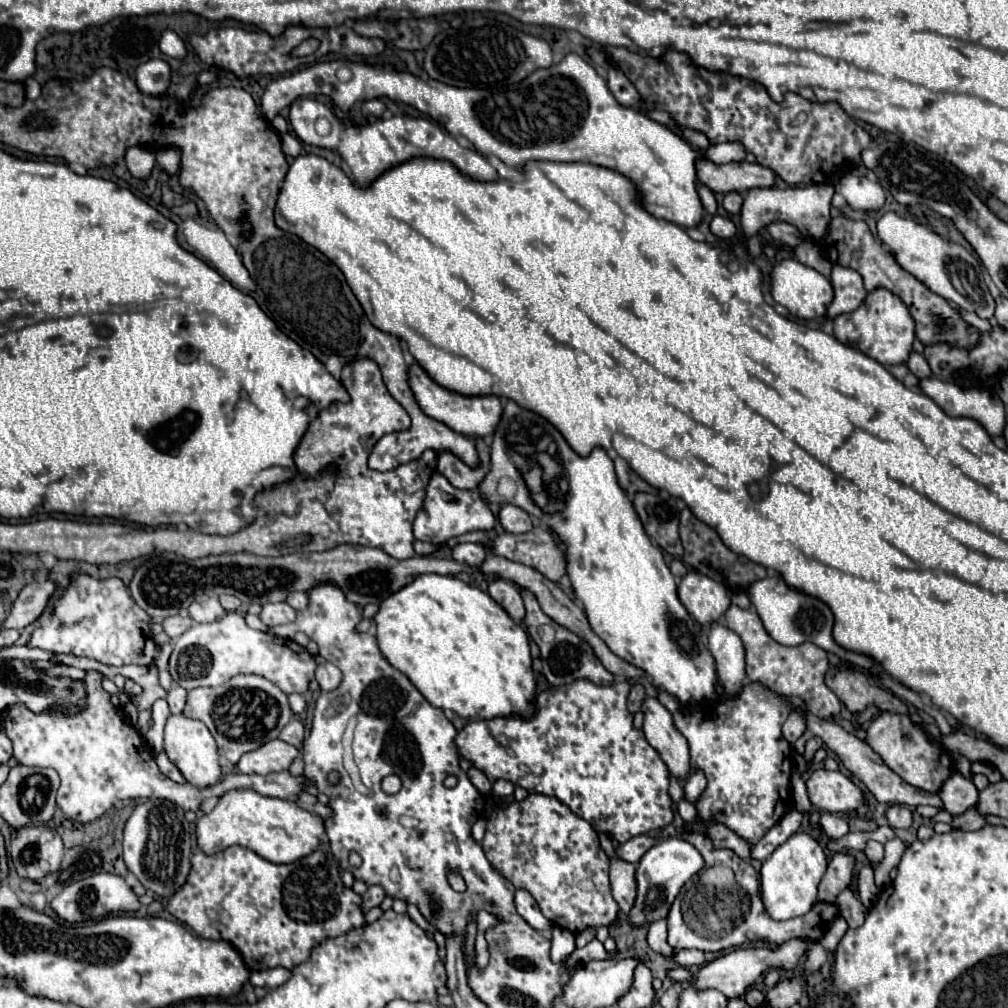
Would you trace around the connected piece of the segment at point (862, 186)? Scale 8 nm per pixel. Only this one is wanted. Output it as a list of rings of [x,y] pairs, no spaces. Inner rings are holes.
[[[845,175],[837,183],[837,191],[847,199],[853,209],[877,211],[885,203],[885,191],[877,181],[871,181],[861,175]]]

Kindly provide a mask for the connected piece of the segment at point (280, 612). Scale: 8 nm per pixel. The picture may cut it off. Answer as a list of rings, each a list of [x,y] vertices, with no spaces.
[[[267,603],[263,605],[259,617],[267,627],[275,627],[275,625],[291,623],[295,619],[295,609],[291,609],[287,603]]]

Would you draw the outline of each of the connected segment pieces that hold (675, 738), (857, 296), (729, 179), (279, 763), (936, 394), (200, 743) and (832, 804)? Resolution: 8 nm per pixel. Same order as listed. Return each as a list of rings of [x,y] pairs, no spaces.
[[[645,697],[641,711],[645,715],[643,733],[651,747],[661,755],[671,775],[679,781],[689,777],[689,747],[673,725],[673,715],[653,697]]]
[[[833,265],[831,285],[835,289],[835,297],[833,297],[833,301],[831,301],[829,309],[827,309],[829,317],[837,317],[841,313],[855,311],[863,303],[863,299],[867,295],[861,275],[855,269],[849,269],[849,267]]]
[[[699,161],[697,175],[699,181],[709,185],[713,193],[743,193],[755,187],[773,187],[777,181],[777,175],[769,167],[747,161],[731,161],[725,165]]]
[[[273,739],[263,743],[261,747],[257,747],[255,751],[245,753],[239,761],[237,761],[237,769],[239,773],[257,773],[257,775],[267,775],[273,771],[285,771],[289,769],[291,761],[299,755],[299,749],[281,741],[281,739]]]
[[[927,377],[919,381],[921,391],[931,397],[951,417],[971,417],[979,421],[989,435],[1001,435],[1005,427],[1005,409],[997,395],[981,389],[963,389],[951,381]]]
[[[171,715],[165,725],[165,753],[171,763],[177,765],[181,775],[195,787],[213,787],[221,779],[219,753],[213,735],[203,721],[187,719],[183,715]]]
[[[813,771],[807,781],[807,791],[813,807],[819,811],[847,815],[863,805],[863,791],[841,771]]]

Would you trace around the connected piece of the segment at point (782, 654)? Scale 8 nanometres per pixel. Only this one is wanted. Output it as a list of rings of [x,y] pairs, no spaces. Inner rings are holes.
[[[731,605],[725,613],[725,625],[735,631],[747,651],[747,677],[751,681],[763,683],[769,689],[787,695],[787,697],[799,697],[805,701],[807,709],[821,717],[821,719],[833,719],[839,715],[841,709],[841,701],[839,697],[825,685],[825,671],[829,667],[827,661],[827,653],[813,645],[813,643],[803,643],[797,647],[785,647],[779,645],[777,641],[773,641],[767,631],[763,629],[763,623],[759,619],[759,615],[755,611],[749,609],[741,609],[737,605]]]

